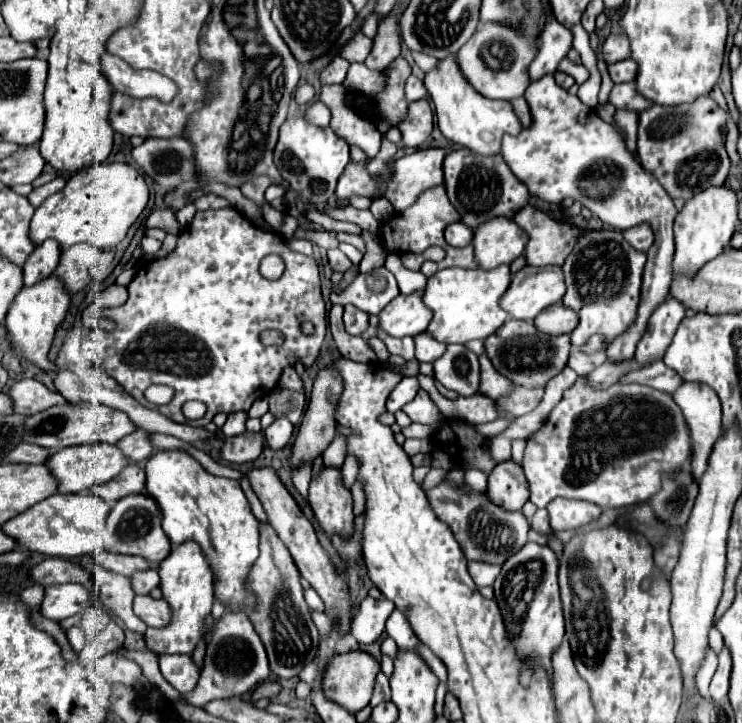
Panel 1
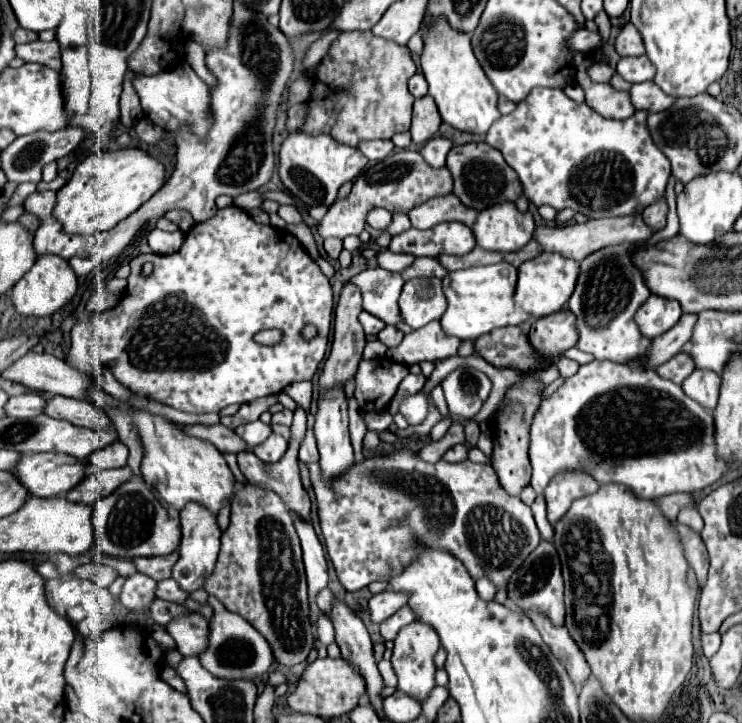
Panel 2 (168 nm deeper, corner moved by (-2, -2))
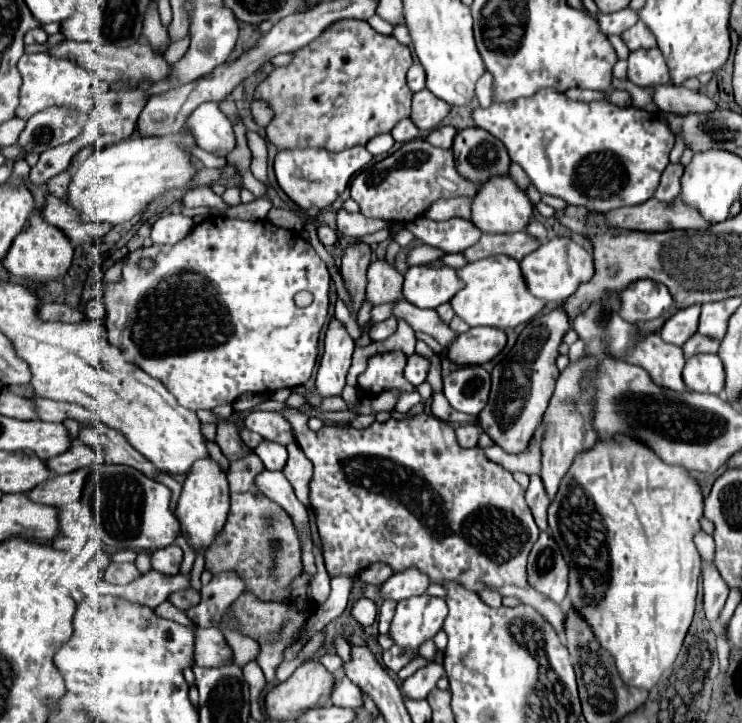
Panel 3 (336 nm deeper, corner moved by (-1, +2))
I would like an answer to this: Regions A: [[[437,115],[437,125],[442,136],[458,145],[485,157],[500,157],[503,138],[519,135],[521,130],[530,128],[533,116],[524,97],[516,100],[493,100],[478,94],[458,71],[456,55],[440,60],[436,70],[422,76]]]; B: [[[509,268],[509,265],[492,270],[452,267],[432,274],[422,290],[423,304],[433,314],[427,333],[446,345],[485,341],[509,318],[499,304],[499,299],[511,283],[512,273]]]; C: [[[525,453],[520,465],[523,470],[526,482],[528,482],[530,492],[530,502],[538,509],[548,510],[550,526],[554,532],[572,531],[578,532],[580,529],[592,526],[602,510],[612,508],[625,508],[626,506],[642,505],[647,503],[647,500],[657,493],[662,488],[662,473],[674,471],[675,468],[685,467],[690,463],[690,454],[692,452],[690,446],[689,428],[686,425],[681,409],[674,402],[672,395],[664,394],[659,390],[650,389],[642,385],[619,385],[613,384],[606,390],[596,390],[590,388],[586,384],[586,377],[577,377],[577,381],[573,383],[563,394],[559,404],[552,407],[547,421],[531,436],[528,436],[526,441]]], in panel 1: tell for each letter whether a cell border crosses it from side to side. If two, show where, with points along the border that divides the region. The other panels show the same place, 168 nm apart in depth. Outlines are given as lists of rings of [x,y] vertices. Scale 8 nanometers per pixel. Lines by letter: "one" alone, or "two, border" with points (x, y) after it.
A: two, border (511, 101), (514, 114), (525, 127)
B: one
C: two, border (546, 509), (546, 506), (555, 497), (588, 501), (602, 509)

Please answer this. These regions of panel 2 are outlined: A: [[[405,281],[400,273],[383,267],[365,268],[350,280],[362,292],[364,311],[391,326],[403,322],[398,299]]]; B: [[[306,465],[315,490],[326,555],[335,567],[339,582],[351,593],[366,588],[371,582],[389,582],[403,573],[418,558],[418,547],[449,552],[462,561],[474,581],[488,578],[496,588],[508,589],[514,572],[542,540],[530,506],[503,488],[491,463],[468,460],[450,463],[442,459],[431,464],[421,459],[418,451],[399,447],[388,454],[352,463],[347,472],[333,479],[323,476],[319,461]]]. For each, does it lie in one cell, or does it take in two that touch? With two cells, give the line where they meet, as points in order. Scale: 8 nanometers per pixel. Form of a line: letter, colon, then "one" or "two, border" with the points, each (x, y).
A: one
B: one

